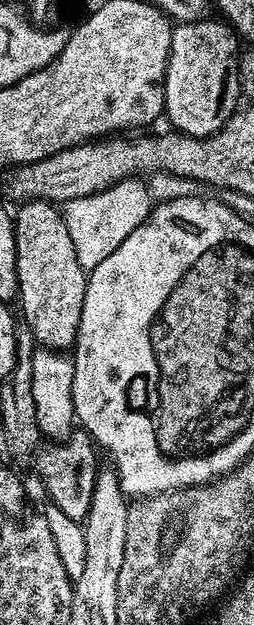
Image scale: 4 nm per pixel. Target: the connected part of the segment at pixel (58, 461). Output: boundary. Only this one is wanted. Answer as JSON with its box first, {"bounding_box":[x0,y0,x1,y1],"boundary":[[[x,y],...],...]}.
{"bounding_box":[32,431,100,522],"boundary":[[[74,431],[61,443],[46,443],[32,458],[33,468],[38,468],[38,477],[46,488],[49,504],[55,505],[68,519],[85,522],[92,507],[92,491],[100,468],[99,454],[89,433]]]}

